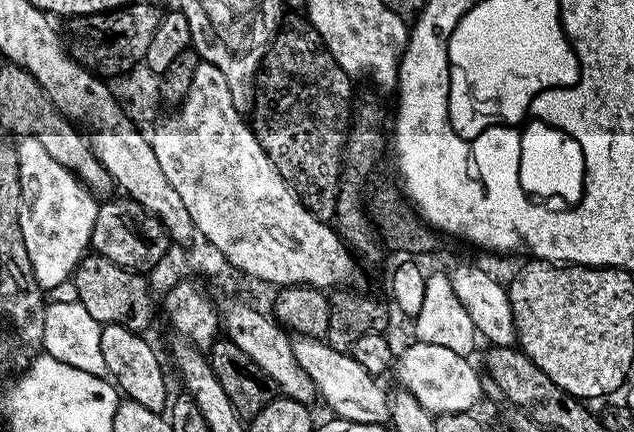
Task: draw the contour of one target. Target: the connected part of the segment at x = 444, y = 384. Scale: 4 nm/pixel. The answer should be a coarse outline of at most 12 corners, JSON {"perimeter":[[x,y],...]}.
{"perimeter":[[419,340],[393,375],[432,414],[474,412],[482,379],[467,357]]}

